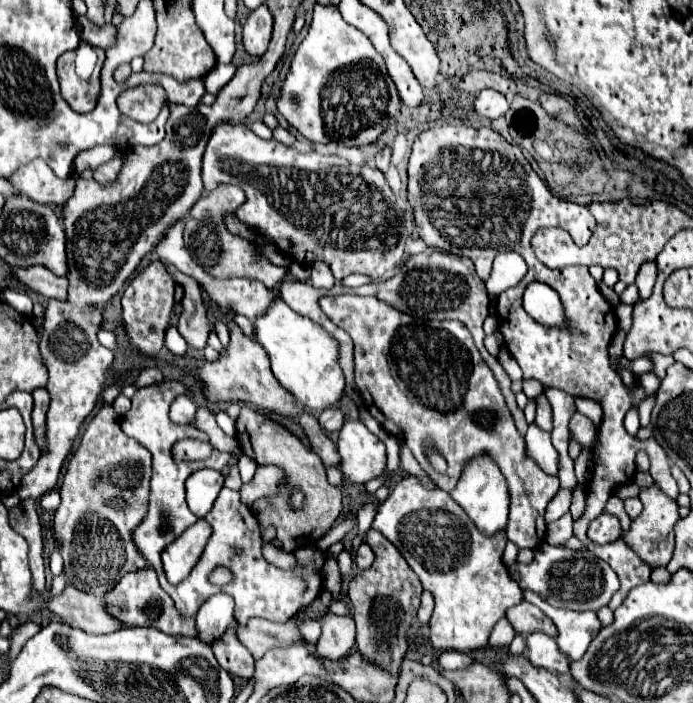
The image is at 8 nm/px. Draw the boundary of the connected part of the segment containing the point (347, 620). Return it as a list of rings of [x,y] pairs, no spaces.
[[[328,612],[322,620],[322,636],[318,640],[318,650],[330,660],[342,658],[354,646],[354,620],[352,616],[336,616]]]

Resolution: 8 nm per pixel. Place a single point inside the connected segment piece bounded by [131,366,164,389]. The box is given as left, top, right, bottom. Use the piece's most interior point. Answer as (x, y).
(146, 376)

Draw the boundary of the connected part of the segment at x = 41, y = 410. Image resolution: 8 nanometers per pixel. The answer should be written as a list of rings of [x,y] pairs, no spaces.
[[[46,388],[34,390],[32,396],[34,396],[34,412],[32,412],[32,418],[34,418],[34,426],[36,426],[36,444],[40,446],[40,450],[46,452],[46,442],[44,442],[46,426],[44,426],[44,418],[46,418],[46,410],[49,407],[50,396]]]

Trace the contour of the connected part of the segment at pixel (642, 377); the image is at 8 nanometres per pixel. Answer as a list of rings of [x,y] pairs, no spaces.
[[[652,372],[638,374],[638,376],[636,376],[636,382],[640,382],[640,386],[644,386],[644,390],[648,390],[648,394],[656,392],[656,390],[658,390],[658,386],[660,386],[660,380],[658,380]]]

